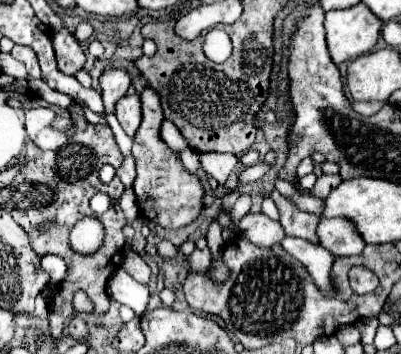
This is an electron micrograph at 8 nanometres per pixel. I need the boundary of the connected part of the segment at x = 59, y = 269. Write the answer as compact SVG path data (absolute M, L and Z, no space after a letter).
M44 256L42 268L50 274L50 284L54 286L58 286L68 274L68 264L60 256Z

